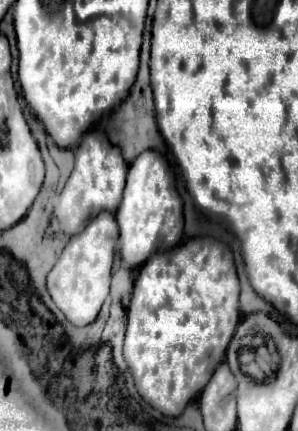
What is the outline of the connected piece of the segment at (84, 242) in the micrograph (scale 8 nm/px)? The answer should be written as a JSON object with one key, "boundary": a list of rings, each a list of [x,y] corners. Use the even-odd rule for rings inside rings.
{"boundary":[[[104,211],[96,219],[92,219],[82,233],[68,241],[58,263],[48,273],[46,279],[48,293],[56,307],[66,315],[66,319],[74,327],[86,327],[98,317],[100,307],[110,291],[110,269],[114,263],[116,243],[118,243],[116,219],[112,213]]]}

